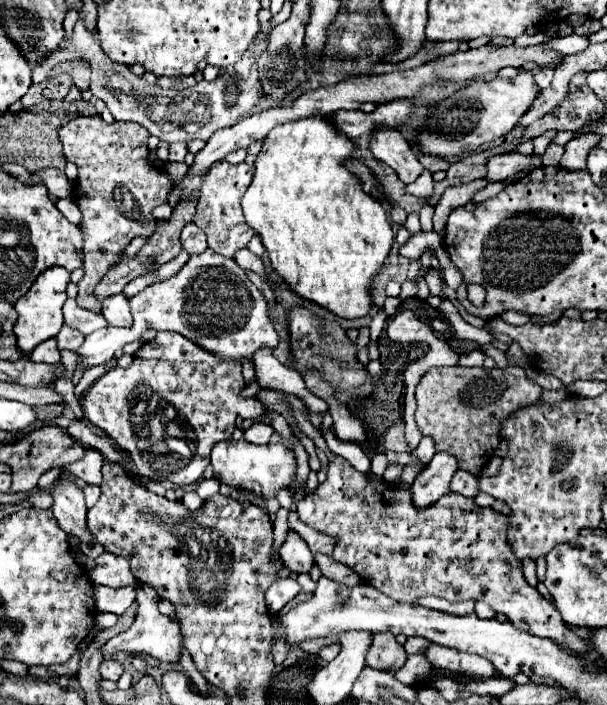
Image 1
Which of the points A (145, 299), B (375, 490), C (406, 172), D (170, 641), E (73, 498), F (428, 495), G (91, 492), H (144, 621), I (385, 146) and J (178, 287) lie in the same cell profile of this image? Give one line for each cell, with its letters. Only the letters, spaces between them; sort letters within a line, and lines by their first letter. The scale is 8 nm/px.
A J
B
C I
D H
E
F
G

